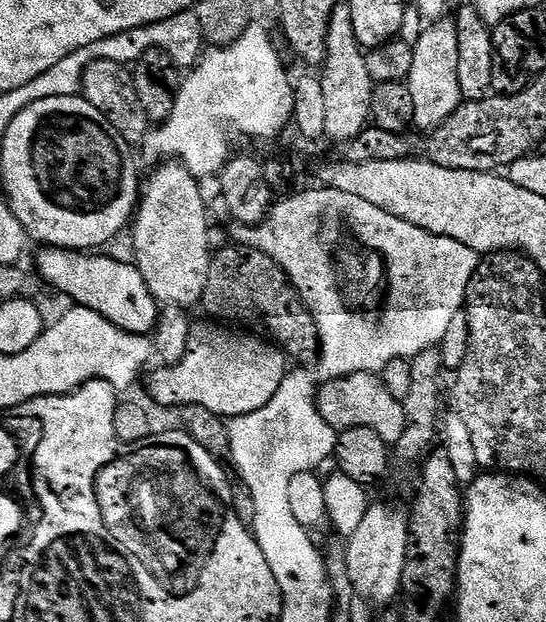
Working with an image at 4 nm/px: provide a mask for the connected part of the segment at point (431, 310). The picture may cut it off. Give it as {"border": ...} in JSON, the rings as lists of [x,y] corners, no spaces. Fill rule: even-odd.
{"border":[[[316,185],[313,191],[300,191],[297,195],[285,194],[285,199],[277,198],[268,211],[268,216],[253,227],[245,223],[233,222],[227,228],[233,244],[238,247],[253,247],[266,257],[270,257],[286,273],[286,277],[300,294],[304,307],[314,317],[314,325],[318,325],[320,338],[321,380],[331,381],[353,375],[359,371],[378,373],[390,361],[406,359],[411,361],[415,355],[431,347],[440,347],[447,337],[456,314],[463,312],[468,298],[468,286],[476,272],[478,253],[450,237],[442,237],[422,229],[418,225],[410,225],[410,221],[402,221],[402,217],[394,217],[394,213],[386,213],[386,209],[378,209],[362,201],[351,193],[342,193],[338,189],[330,189]],[[333,211],[336,215],[344,215],[350,230],[356,234],[361,248],[380,256],[386,264],[386,295],[388,291],[388,308],[384,311],[384,319],[367,319],[356,311],[351,311],[344,304],[341,284],[338,282],[338,271],[334,266],[334,255],[328,252],[328,243],[320,236],[320,222]]]}

